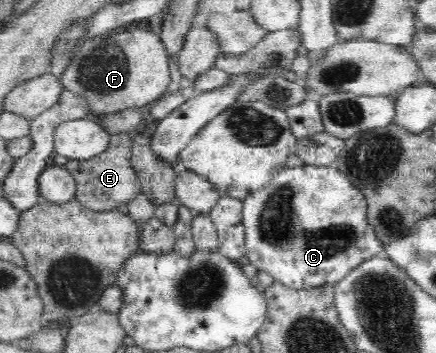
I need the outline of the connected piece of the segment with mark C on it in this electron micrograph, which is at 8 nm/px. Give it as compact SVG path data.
M329 166L285 167L265 187L243 199L247 257L257 270L266 271L285 287L296 290L334 285L365 259L383 254L383 245L367 221L367 201L345 175Z

